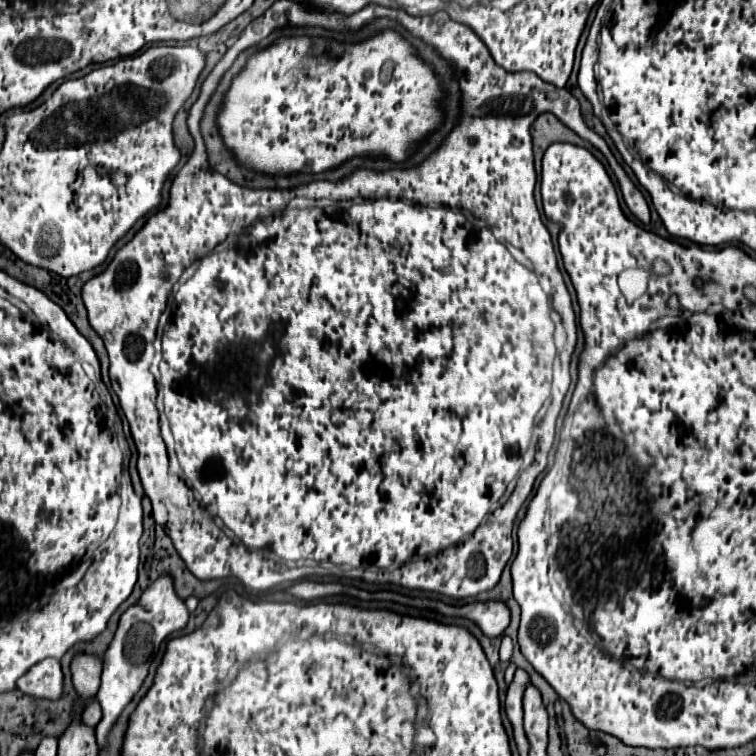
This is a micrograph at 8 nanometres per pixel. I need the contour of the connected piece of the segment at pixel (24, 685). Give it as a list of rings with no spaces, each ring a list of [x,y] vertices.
[[[43,659],[29,669],[29,675],[17,683],[19,691],[37,699],[61,699],[63,697],[63,671],[57,659]]]

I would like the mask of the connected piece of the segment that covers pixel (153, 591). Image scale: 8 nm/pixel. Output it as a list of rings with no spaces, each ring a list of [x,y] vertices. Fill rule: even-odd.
[[[159,577],[153,585],[143,591],[141,599],[131,605],[119,619],[117,633],[105,653],[101,673],[101,687],[97,691],[97,701],[102,709],[102,718],[95,727],[96,741],[100,749],[105,747],[107,737],[117,723],[123,709],[133,701],[135,693],[141,689],[145,677],[149,675],[151,661],[159,651],[161,643],[175,631],[181,631],[187,625],[189,611],[185,611],[185,603],[175,595],[171,577]]]

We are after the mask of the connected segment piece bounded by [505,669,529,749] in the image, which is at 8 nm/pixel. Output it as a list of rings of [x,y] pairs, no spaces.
[[[523,669],[515,671],[515,679],[507,691],[507,699],[505,699],[505,713],[513,725],[513,739],[517,743],[517,749],[527,749],[527,739],[523,733],[523,709],[521,709],[521,697],[523,697],[523,689],[527,685],[529,677]]]

